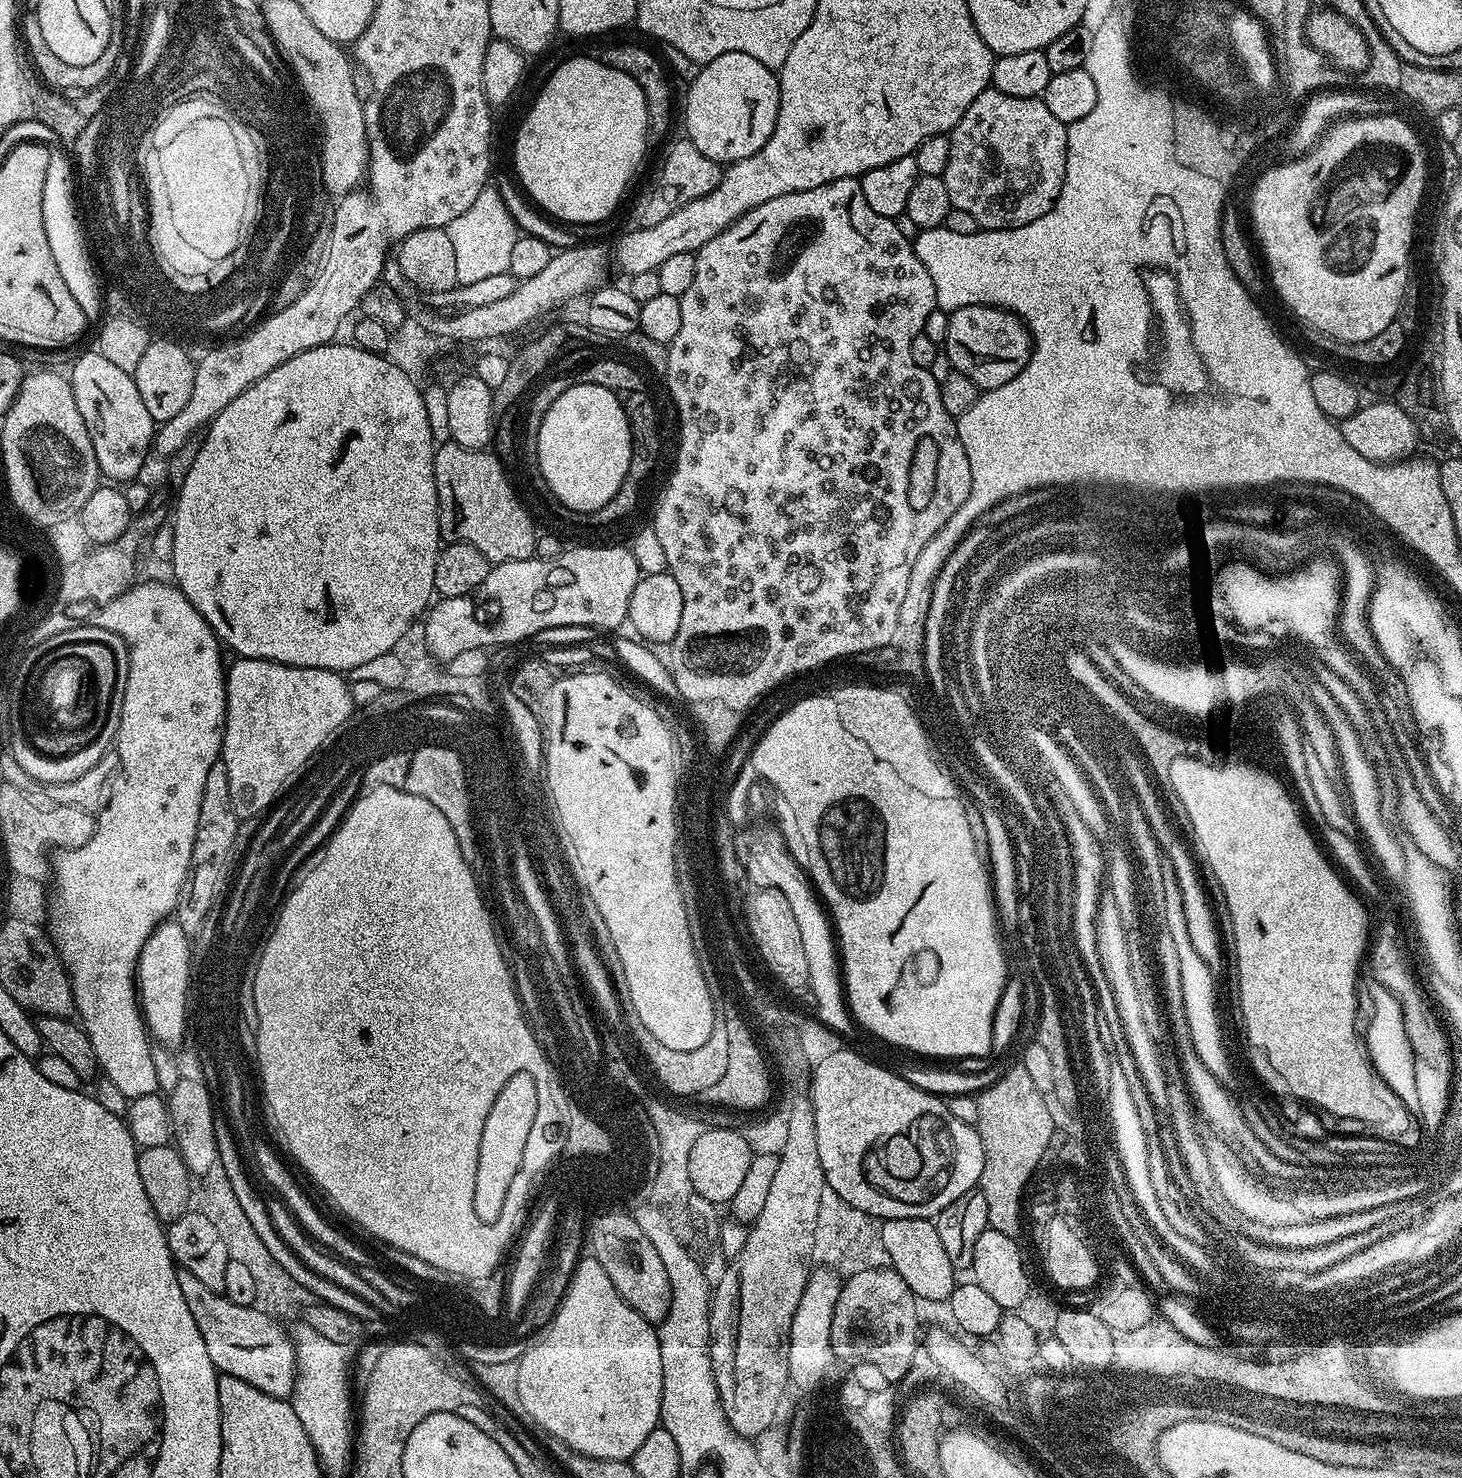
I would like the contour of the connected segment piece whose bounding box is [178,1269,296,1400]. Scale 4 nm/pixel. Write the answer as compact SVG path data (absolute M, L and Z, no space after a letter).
M187 1269L178 1270L178 1286L181 1287L182 1298L198 1325L199 1334L206 1343L210 1360L214 1362L219 1373L242 1378L242 1382L254 1386L254 1390L262 1390L262 1394L270 1394L279 1400L291 1397L292 1387L296 1385L296 1354L289 1333L276 1316L269 1315L255 1306L238 1306L230 1302L223 1293L210 1291L208 1286L203 1285Z

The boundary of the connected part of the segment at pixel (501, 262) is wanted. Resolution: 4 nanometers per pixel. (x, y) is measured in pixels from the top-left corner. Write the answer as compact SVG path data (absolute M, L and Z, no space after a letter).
M486 186L466 210L447 226L450 243L454 246L454 262L458 266L457 285L479 282L494 274L507 272L510 253L518 235L516 219L510 214L502 194L495 186Z

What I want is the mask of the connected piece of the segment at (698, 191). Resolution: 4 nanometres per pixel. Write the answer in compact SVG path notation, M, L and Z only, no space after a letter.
M681 138L674 141L665 150L656 173L648 180L648 185L641 190L640 197L632 208L631 223L638 228L658 226L662 218L670 218L670 214L686 206L686 202L694 202L694 198L702 198L710 194L718 186L721 175L721 165L715 160L706 158L706 154L702 154L702 150L698 150L698 146L694 146L692 140Z

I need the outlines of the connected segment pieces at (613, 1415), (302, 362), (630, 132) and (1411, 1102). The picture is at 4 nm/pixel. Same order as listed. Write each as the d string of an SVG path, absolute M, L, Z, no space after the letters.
M594 1258L574 1268L554 1315L543 1329L544 1337L537 1344L529 1343L517 1360L519 1407L528 1411L541 1433L561 1439L582 1455L631 1461L638 1446L660 1424L662 1354L657 1329L619 1296L606 1271Z
M333 342L323 344L317 348L306 350L270 370L266 378L251 384L230 406L226 406L218 413L215 420L212 421L207 429L206 435L201 439L201 449L198 450L198 456L194 459L193 465L190 466L189 473L186 474L186 480L183 482L178 495L174 500L174 520L171 525L174 538L174 550L172 554L174 583L177 588L186 594L186 598L206 618L208 625L216 631L216 637L225 645L228 644L237 653L240 658L250 660L273 660L279 664L289 664L295 668L325 668L331 672L346 674L354 670L356 666L365 665L366 662L373 661L374 658L381 657L382 654L393 651L397 646L396 643L407 634L412 628L412 623L416 619L419 621L425 615L426 609L433 603L436 587L434 586L434 566L438 562L438 554L442 547L442 537L440 535L440 511L438 510L438 494L436 493L436 483L434 482L434 441L430 434L430 421L426 419L426 396L420 393L420 388L413 377L407 376L398 366L394 365L383 355L375 352L363 352L361 348L356 347L351 342Z
M576 56L573 60L562 61L549 74L532 109L525 114L516 132L516 145L512 148L512 160L516 163L514 176L519 187L530 197L531 203L543 209L549 217L568 226L596 224L619 206L628 188L628 179L643 162L648 144L646 98L638 82L634 82L630 74L622 74L622 70L606 66L603 59Z
M1376 978L1368 984L1368 1000L1372 1003L1372 1017L1368 1020L1368 1036L1366 1032L1366 1047L1368 1057L1376 1073L1402 1098L1402 1102L1413 1113L1418 1113L1418 1089L1414 1079L1414 1054L1410 1050L1410 1038L1406 1038L1406 1026L1402 1018L1402 1006L1394 994L1380 985Z

